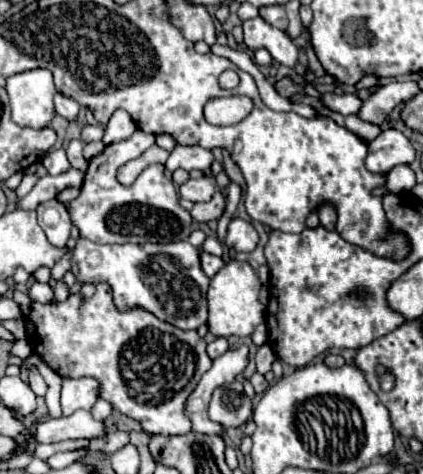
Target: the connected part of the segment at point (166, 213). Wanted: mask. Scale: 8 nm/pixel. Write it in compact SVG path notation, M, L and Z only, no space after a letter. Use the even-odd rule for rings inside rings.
M136 131L132 137L108 145L100 155L92 157L88 163L88 171L80 189L80 195L66 205L72 225L78 227L80 237L90 239L94 243L174 243L174 241L186 241L192 233L192 217L186 209L178 205L178 193L172 183L164 175L164 165L148 165L130 187L124 187L116 179L116 171L126 165L132 159L138 159L150 145L154 145L154 135L146 135L142 131Z

